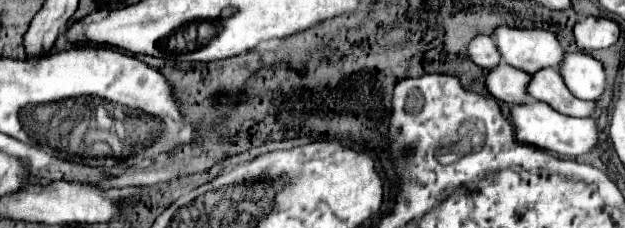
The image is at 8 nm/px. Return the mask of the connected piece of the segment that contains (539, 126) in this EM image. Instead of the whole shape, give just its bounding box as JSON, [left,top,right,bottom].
[510,100,598,156]

